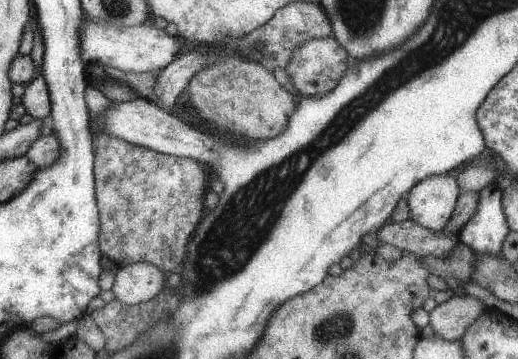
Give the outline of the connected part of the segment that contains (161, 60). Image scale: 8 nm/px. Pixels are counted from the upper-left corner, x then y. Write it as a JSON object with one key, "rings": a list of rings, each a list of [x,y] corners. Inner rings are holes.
{"rings":[[[84,18],[80,33],[81,57],[84,64],[94,63],[112,67],[125,73],[145,73],[165,69],[185,49],[176,36],[170,36],[165,29],[153,25],[117,27],[95,23]]]}

